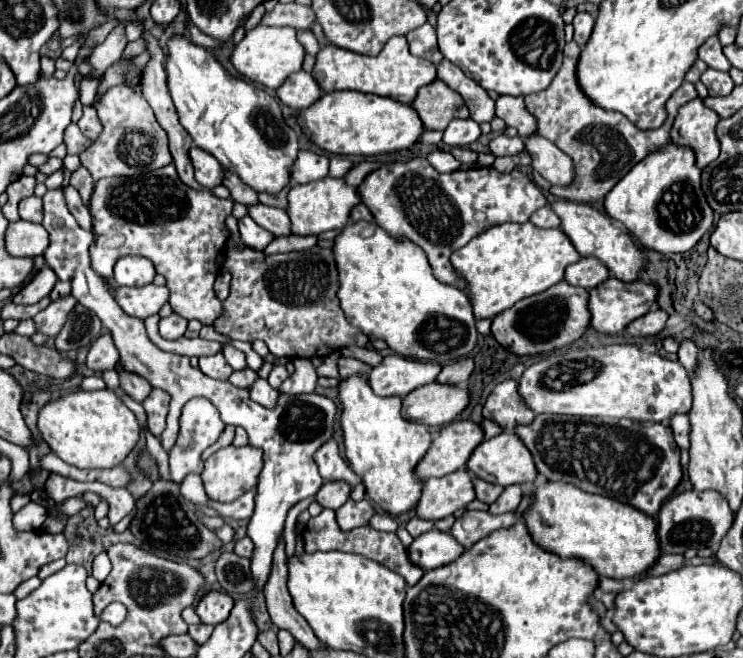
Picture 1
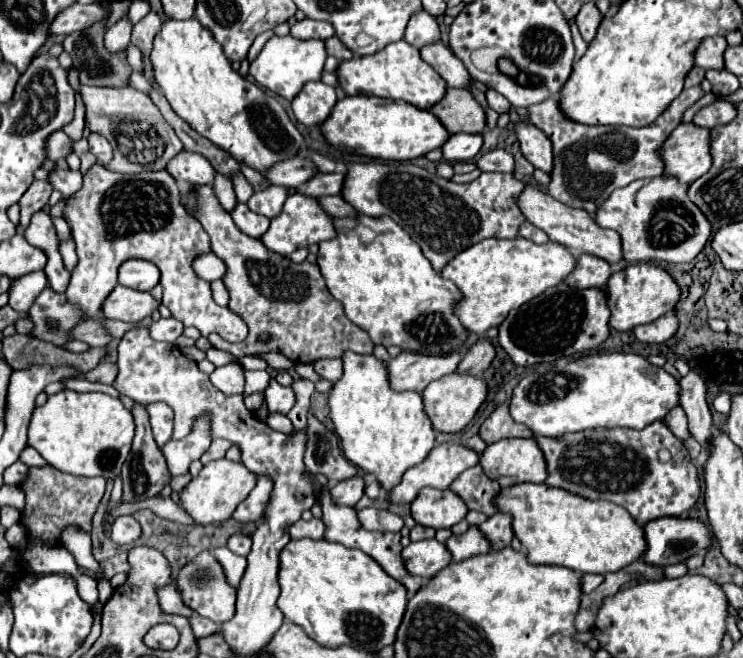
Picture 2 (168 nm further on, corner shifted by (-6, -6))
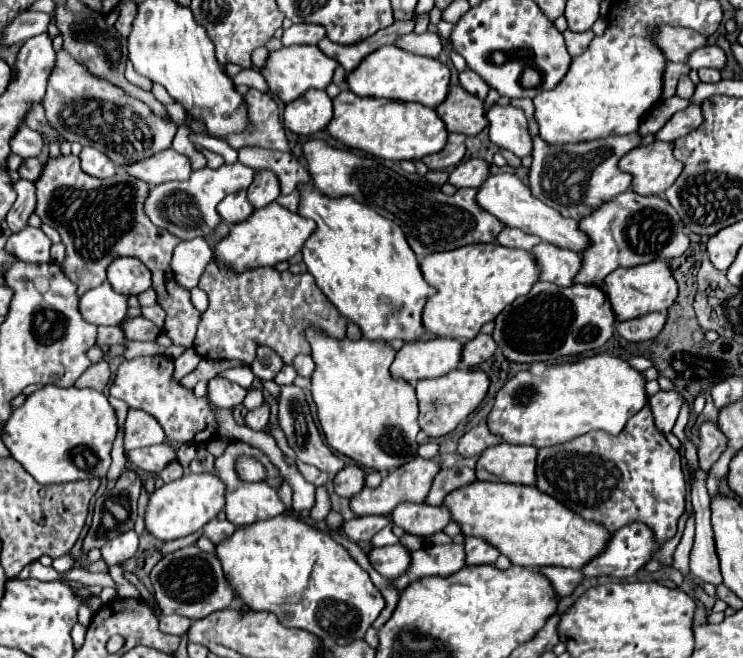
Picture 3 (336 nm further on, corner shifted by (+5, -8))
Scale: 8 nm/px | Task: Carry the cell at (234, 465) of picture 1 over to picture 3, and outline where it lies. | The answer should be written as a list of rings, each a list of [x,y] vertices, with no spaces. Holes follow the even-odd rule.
[[[185,472],[179,480],[163,484],[149,498],[145,510],[145,530],[157,540],[169,542],[175,538],[189,536],[201,530],[209,520],[217,518],[225,504],[225,486],[215,474],[191,474]]]

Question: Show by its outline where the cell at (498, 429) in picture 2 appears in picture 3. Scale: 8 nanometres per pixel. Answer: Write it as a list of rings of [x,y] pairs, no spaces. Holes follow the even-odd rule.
[[[481,422],[479,426],[471,428],[471,430],[459,440],[457,452],[459,452],[463,458],[471,458],[471,456],[477,458],[477,456],[483,454],[485,448],[495,446],[495,444],[499,444],[499,442],[501,442],[501,438],[495,436],[495,434],[491,434],[489,428],[487,428],[487,424]]]

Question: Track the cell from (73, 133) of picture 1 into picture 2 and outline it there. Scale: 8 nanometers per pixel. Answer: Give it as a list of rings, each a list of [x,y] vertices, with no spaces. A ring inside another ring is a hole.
[[[62,130],[54,132],[50,138],[48,138],[48,156],[50,160],[60,160],[60,158],[66,158],[68,154],[72,154],[72,138],[68,134],[64,134]]]

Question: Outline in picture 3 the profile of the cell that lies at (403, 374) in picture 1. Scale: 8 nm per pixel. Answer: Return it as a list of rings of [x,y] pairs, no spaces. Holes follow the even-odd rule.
[[[429,338],[407,342],[391,364],[391,374],[415,384],[421,378],[437,378],[455,370],[463,344],[455,338]]]

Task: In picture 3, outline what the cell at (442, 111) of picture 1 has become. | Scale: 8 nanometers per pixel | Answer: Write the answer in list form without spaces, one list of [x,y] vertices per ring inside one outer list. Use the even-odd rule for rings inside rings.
[[[461,86],[449,88],[445,102],[437,106],[437,114],[441,116],[449,132],[475,136],[487,126],[483,100],[465,92]]]

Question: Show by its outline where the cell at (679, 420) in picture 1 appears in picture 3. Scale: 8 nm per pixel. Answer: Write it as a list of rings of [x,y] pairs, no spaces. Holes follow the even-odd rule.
[[[659,390],[655,396],[649,398],[649,406],[655,416],[655,426],[667,434],[675,426],[675,420],[679,416],[683,398],[675,390]]]

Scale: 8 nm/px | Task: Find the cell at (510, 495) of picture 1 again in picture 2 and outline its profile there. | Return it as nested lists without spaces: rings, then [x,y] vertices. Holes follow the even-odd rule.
[[[494,514],[494,516],[490,516],[484,524],[480,524],[480,530],[484,532],[484,536],[496,548],[510,546],[512,538],[514,538],[514,534],[512,534],[512,518],[508,518],[508,514]]]

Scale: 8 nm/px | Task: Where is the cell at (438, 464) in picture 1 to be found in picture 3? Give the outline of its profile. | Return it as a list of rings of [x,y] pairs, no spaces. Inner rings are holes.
[[[415,458],[415,460],[407,462],[407,464],[403,464],[403,468],[395,468],[391,472],[387,472],[383,476],[383,482],[377,488],[367,488],[365,486],[357,496],[351,498],[349,506],[351,506],[355,516],[373,516],[373,514],[391,514],[393,508],[397,504],[401,504],[401,502],[423,502],[429,488],[431,488],[433,476],[437,472],[439,472],[437,462]]]

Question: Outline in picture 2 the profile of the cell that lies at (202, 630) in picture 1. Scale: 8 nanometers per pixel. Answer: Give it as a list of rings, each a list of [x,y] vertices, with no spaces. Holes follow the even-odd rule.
[[[194,614],[192,618],[188,618],[190,624],[192,624],[192,630],[194,630],[194,636],[196,638],[206,638],[206,636],[212,636],[218,632],[218,624],[208,620],[208,618],[202,618],[198,614]]]

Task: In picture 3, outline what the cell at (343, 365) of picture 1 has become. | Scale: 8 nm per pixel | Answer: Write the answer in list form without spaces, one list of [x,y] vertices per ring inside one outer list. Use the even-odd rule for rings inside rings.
[[[297,356],[295,360],[293,360],[293,368],[297,370],[297,374],[301,374],[301,376],[311,376],[311,372],[315,370],[315,364],[313,364],[313,360],[311,360],[311,356]]]

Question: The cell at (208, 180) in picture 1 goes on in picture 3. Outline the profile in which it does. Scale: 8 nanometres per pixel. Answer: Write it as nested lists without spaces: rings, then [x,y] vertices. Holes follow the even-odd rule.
[[[169,148],[165,152],[159,152],[157,156],[149,156],[149,160],[129,164],[125,172],[149,186],[157,186],[169,180],[187,180],[191,174],[191,164],[183,154]]]

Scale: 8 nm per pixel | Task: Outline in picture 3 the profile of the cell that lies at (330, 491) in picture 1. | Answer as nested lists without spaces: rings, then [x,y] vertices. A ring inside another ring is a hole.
[[[345,466],[337,476],[333,478],[335,492],[343,498],[351,498],[365,486],[365,472],[359,466]]]

